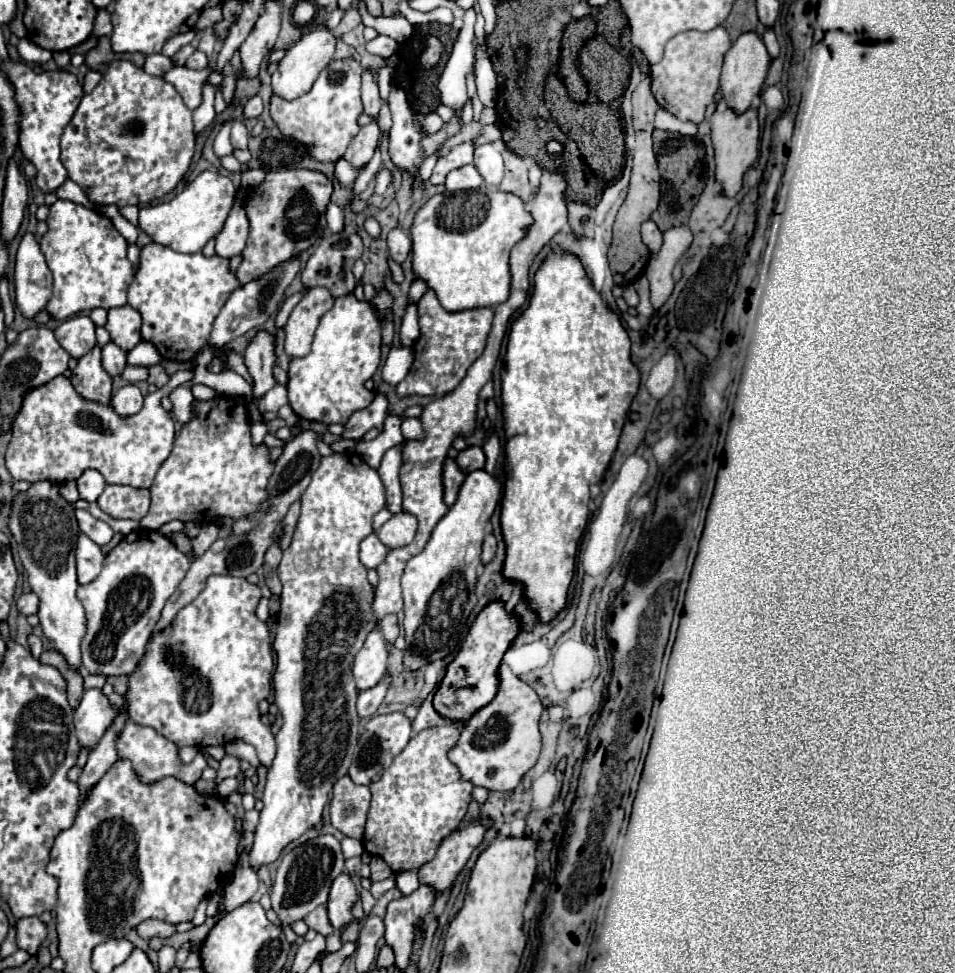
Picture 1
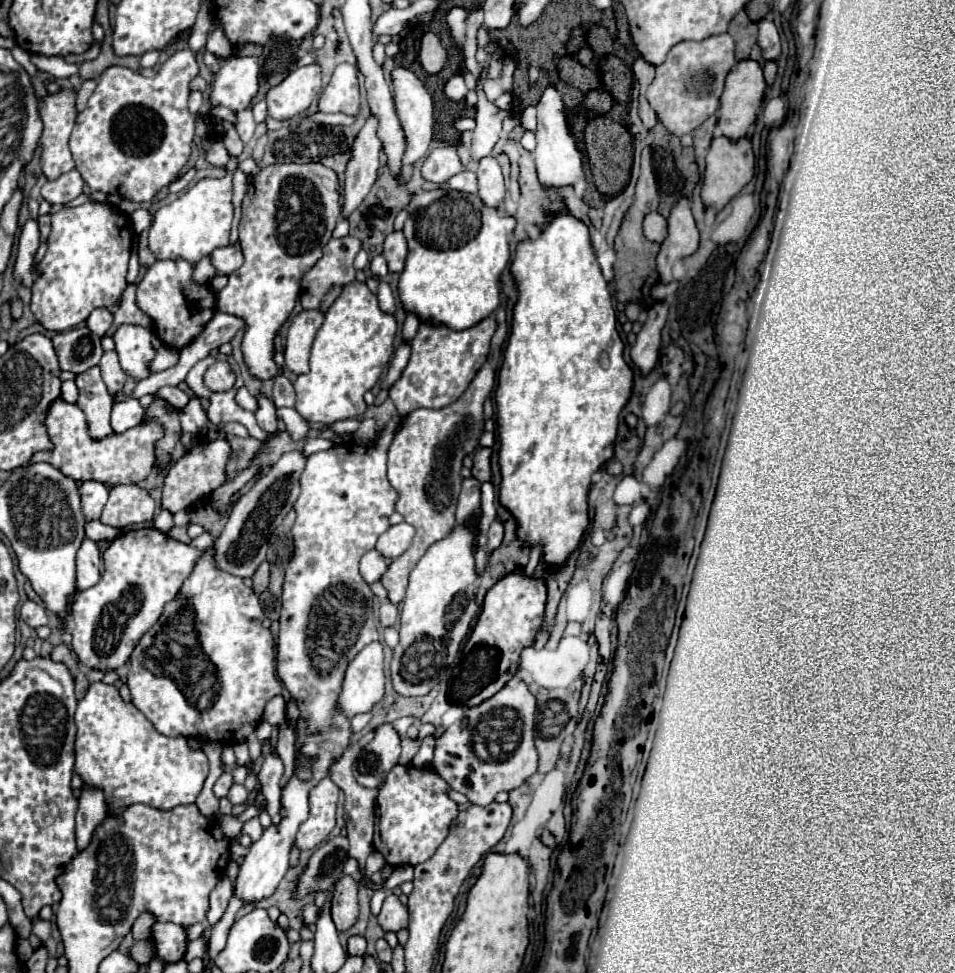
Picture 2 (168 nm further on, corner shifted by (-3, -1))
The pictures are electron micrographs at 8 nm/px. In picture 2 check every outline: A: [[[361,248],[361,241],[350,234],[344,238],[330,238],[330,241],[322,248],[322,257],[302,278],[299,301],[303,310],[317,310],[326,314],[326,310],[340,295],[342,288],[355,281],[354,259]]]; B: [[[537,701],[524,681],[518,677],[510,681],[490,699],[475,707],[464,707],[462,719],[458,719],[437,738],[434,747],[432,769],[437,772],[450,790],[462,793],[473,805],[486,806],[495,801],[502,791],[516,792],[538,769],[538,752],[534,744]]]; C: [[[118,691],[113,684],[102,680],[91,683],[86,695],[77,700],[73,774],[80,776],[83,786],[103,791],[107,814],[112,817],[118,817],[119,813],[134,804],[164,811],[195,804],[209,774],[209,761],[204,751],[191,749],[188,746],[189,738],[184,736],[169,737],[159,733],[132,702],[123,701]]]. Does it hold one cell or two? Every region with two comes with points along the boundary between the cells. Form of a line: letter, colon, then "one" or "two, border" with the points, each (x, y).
A: one
B: one
C: one

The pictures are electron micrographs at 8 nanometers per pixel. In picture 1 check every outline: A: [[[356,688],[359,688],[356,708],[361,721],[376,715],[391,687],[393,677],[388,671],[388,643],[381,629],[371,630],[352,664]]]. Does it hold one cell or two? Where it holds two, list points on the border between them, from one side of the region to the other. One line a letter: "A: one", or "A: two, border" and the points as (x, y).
A: two, border (387, 671), (373, 686), (360, 691)

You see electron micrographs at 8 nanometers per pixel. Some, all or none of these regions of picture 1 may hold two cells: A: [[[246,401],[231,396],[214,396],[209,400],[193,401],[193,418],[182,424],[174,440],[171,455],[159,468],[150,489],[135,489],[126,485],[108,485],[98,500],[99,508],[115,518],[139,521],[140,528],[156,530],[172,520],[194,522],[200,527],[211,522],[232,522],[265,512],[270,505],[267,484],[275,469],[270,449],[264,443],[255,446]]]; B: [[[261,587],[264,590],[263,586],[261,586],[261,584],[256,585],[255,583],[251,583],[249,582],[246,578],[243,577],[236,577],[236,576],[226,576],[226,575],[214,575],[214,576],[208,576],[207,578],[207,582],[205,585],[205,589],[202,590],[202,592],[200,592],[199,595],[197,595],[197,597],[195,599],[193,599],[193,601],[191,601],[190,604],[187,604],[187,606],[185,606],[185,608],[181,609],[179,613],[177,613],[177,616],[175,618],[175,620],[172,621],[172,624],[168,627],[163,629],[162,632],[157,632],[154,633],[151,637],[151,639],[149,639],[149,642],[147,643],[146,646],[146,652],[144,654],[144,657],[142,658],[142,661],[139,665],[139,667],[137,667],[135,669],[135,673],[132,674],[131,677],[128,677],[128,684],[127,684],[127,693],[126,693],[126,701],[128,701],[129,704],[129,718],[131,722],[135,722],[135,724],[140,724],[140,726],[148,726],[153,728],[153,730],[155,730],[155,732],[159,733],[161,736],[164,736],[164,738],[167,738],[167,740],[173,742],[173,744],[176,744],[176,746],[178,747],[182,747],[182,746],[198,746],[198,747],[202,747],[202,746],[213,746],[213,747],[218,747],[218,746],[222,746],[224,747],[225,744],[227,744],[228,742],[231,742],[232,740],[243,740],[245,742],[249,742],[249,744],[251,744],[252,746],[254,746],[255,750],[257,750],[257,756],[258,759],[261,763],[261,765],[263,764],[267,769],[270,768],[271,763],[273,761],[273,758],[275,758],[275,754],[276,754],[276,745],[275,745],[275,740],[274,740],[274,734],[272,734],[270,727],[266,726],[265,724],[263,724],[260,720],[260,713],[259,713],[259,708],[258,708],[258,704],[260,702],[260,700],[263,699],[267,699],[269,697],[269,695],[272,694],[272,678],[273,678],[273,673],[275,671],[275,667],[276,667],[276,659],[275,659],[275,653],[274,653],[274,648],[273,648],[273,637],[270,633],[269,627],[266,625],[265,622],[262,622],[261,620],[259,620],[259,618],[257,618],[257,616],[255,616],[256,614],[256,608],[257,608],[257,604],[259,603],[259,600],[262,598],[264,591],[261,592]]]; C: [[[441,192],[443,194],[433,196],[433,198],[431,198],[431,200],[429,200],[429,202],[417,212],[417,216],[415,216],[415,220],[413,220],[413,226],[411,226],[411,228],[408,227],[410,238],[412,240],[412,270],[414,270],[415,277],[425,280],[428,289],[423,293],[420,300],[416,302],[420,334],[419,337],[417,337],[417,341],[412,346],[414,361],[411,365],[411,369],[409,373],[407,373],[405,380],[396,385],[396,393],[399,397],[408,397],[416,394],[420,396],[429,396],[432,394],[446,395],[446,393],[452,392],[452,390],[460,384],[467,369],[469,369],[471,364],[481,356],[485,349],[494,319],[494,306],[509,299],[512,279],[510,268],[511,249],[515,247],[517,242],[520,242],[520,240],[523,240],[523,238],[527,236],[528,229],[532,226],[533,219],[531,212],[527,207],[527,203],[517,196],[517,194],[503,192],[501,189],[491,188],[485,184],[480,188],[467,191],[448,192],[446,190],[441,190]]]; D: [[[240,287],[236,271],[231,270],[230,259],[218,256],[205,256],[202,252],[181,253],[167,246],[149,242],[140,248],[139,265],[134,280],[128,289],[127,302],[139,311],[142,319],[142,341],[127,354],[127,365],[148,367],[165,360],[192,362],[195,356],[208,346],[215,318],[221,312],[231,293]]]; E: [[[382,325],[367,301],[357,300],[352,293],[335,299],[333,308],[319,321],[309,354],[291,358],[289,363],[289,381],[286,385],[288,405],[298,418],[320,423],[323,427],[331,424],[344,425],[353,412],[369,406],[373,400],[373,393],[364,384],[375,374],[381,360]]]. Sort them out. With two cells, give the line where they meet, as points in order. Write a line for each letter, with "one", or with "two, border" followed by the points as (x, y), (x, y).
A: two, border (150, 489), (148, 509), (139, 521)
B: one
C: two, border (428, 289), (430, 288), (434, 292), (438, 301), (449, 311), (485, 305), (493, 307)
D: two, border (142, 341), (148, 341), (162, 357)
E: one

